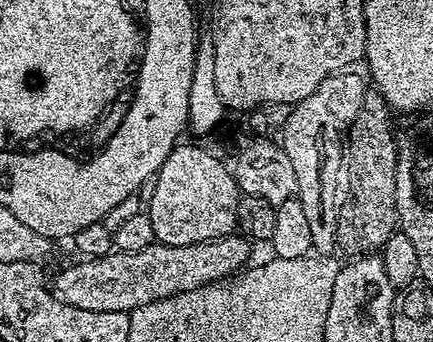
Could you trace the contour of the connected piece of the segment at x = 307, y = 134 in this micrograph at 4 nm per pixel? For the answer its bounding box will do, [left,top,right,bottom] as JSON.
[279,71,367,255]

